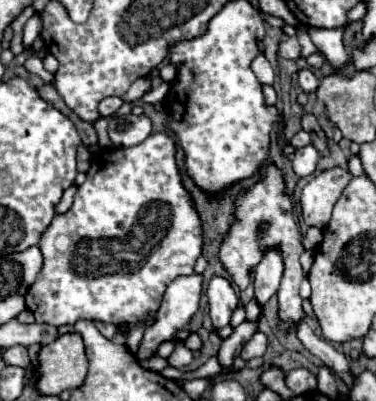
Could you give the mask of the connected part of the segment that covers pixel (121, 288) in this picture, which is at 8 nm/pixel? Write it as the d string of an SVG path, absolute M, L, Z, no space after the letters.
M153 132L145 142L131 148L101 150L93 156L87 178L77 188L73 206L53 218L39 242L45 264L25 296L27 308L39 324L51 326L75 324L83 318L115 326L143 322L159 310L163 292L171 280L193 274L201 246L201 220L181 182L175 160L175 140L167 132Z

